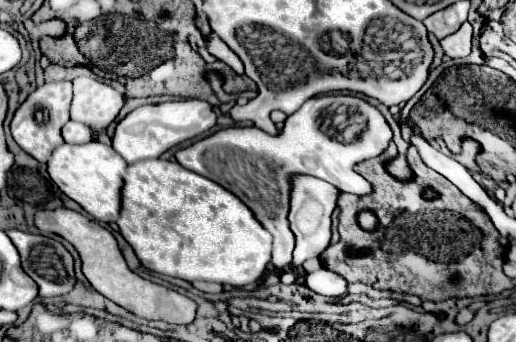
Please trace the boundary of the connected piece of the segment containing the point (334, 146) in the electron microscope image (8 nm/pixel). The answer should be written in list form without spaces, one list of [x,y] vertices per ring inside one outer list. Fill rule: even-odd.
[[[342,94],[316,96],[316,98],[306,100],[302,104],[302,108],[296,110],[288,118],[285,113],[279,110],[272,111],[270,118],[277,127],[282,127],[282,130],[274,136],[256,128],[256,126],[224,128],[224,130],[220,130],[220,132],[216,132],[216,134],[212,134],[204,140],[194,142],[188,148],[178,150],[176,160],[184,168],[188,168],[188,170],[192,170],[192,172],[196,172],[204,178],[210,178],[210,180],[218,182],[220,186],[224,186],[226,190],[230,190],[232,194],[236,194],[252,210],[254,218],[272,234],[272,238],[274,238],[274,244],[272,244],[272,264],[274,264],[274,268],[276,270],[290,270],[290,260],[292,260],[294,250],[294,234],[288,226],[288,196],[290,196],[292,174],[316,176],[320,180],[336,184],[336,188],[340,192],[350,192],[350,194],[356,194],[356,196],[370,194],[372,192],[370,182],[366,178],[362,178],[360,174],[356,174],[354,166],[362,160],[380,156],[392,140],[392,130],[390,130],[386,118],[382,116],[382,112],[376,106],[372,106],[370,102],[366,102],[362,98],[342,96]],[[332,104],[356,106],[360,110],[360,114],[364,114],[366,120],[368,120],[366,134],[362,134],[358,140],[347,143],[330,138],[322,132],[320,124],[318,124],[320,112],[326,106],[332,106]],[[242,160],[262,162],[262,170],[268,170],[268,190],[272,190],[272,194],[268,194],[268,202],[252,202],[252,194],[244,194],[244,182],[236,182],[236,174],[232,174],[232,170],[236,170],[238,162],[242,162]]]

